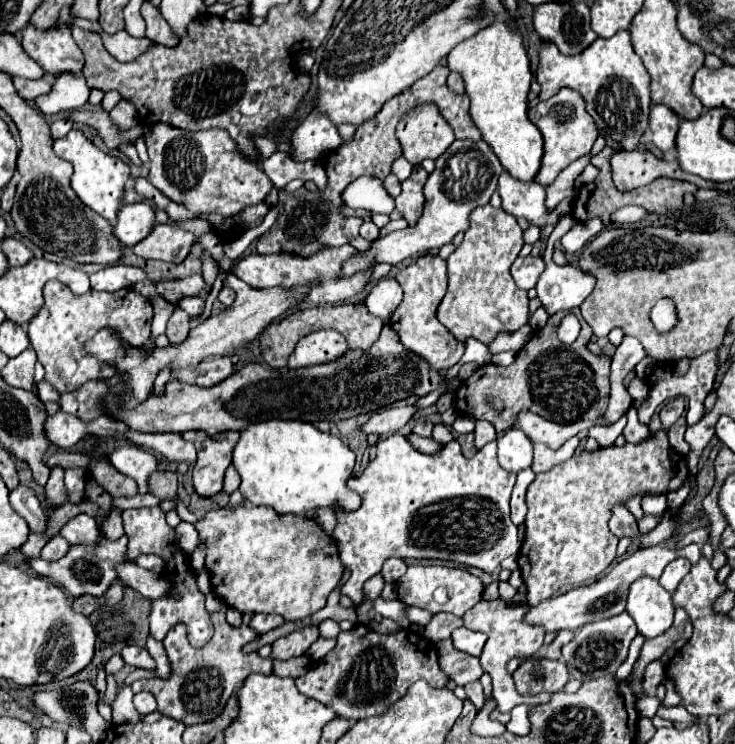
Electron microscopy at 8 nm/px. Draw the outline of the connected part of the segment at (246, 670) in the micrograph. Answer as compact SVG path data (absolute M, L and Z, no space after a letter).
M214 612L212 622L214 622L216 632L214 632L212 640L208 644L204 644L202 648L192 648L186 638L186 626L176 624L164 638L164 648L166 648L168 660L172 664L172 678L168 678L168 680L142 678L132 684L134 694L138 694L142 690L154 694L154 698L158 700L158 710L168 718L184 722L186 726L204 724L204 722L218 718L222 714L226 702L230 700L234 686L238 682L246 680L250 674L254 674L254 672L272 674L270 658L260 658L256 652L252 652L252 654L242 652L244 644L258 638L250 626L242 624L240 628L232 628L226 622L224 612Z

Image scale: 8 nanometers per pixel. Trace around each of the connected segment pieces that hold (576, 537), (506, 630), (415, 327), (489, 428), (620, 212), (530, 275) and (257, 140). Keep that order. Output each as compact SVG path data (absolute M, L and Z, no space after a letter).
M674 398L660 412L664 430L658 430L656 436L640 444L624 444L622 448L610 446L598 448L596 452L580 452L550 472L536 476L526 494L526 536L518 552L528 606L552 598L560 588L574 588L598 578L614 562L618 538L608 530L614 504L626 502L638 492L668 494L684 484L688 478L686 458L674 452L666 436L666 428L682 412L684 400Z
M492 600L492 602L478 602L474 608L470 608L464 614L464 626L470 630L478 630L484 632L488 636L488 642L484 646L484 652L480 656L480 664L482 668L492 676L492 684L494 684L494 700L498 704L500 712L510 712L516 704L544 704L551 699L552 694L540 694L540 698L528 698L528 696L520 696L514 690L514 680L508 674L506 666L512 658L518 656L532 656L540 650L540 646L544 644L544 628L534 626L534 624L524 624L524 612L528 610L528 606L514 606L514 604L506 604L502 600Z
M424 254L418 260L414 260L410 266L400 270L396 274L396 282L402 286L404 298L390 318L392 328L400 336L400 342L408 350L422 356L434 370L448 370L464 354L464 344L458 342L448 332L448 328L444 328L436 318L436 304L440 304L440 300L446 294L446 284L448 284L446 272L448 272L446 260L442 260L440 256L432 256L432 254Z
M480 420L480 422L476 422L474 436L476 436L476 440L474 440L474 446L476 446L476 448L482 448L484 444L488 444L488 442L496 440L496 430L494 430L494 426L492 426L490 422L484 422L484 420Z
M624 206L624 208L618 208L612 216L610 216L610 224L616 224L616 226L622 226L622 224L632 224L632 222L640 222L648 216L648 212L640 206Z
M518 256L516 262L512 264L512 276L516 280L516 284L524 290L532 290L540 278L540 274L544 272L544 260L538 256Z
M252 136L252 140L256 144L263 159L270 157L277 150L277 142L261 136Z

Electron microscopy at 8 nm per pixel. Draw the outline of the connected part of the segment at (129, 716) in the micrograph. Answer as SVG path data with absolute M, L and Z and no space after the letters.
M122 688L120 696L116 696L116 700L112 702L112 724L138 724L142 722L142 714L136 712L134 704L132 704L132 690L130 688Z

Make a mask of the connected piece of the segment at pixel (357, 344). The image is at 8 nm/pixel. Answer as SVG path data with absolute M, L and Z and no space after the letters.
M338 304L338 306L310 306L304 310L296 310L294 314L286 316L280 322L274 322L270 326L266 326L260 334L260 348L262 348L262 356L264 360L272 366L272 368L282 368L288 362L288 356L294 352L296 342L300 338L304 338L310 332L322 330L322 328L332 328L338 330L346 340L350 348L360 348L366 350L372 346L372 342L380 336L382 330L382 320L372 316L368 312L368 308L364 304Z

